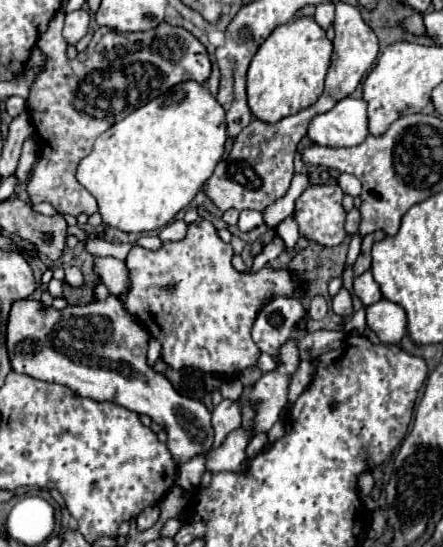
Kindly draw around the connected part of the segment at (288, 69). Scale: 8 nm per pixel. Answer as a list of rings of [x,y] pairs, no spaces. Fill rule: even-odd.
[[[300,17],[278,25],[260,45],[248,69],[248,105],[254,117],[276,123],[282,117],[316,103],[324,91],[330,57],[332,41],[326,37],[326,31],[314,21],[314,17]]]

